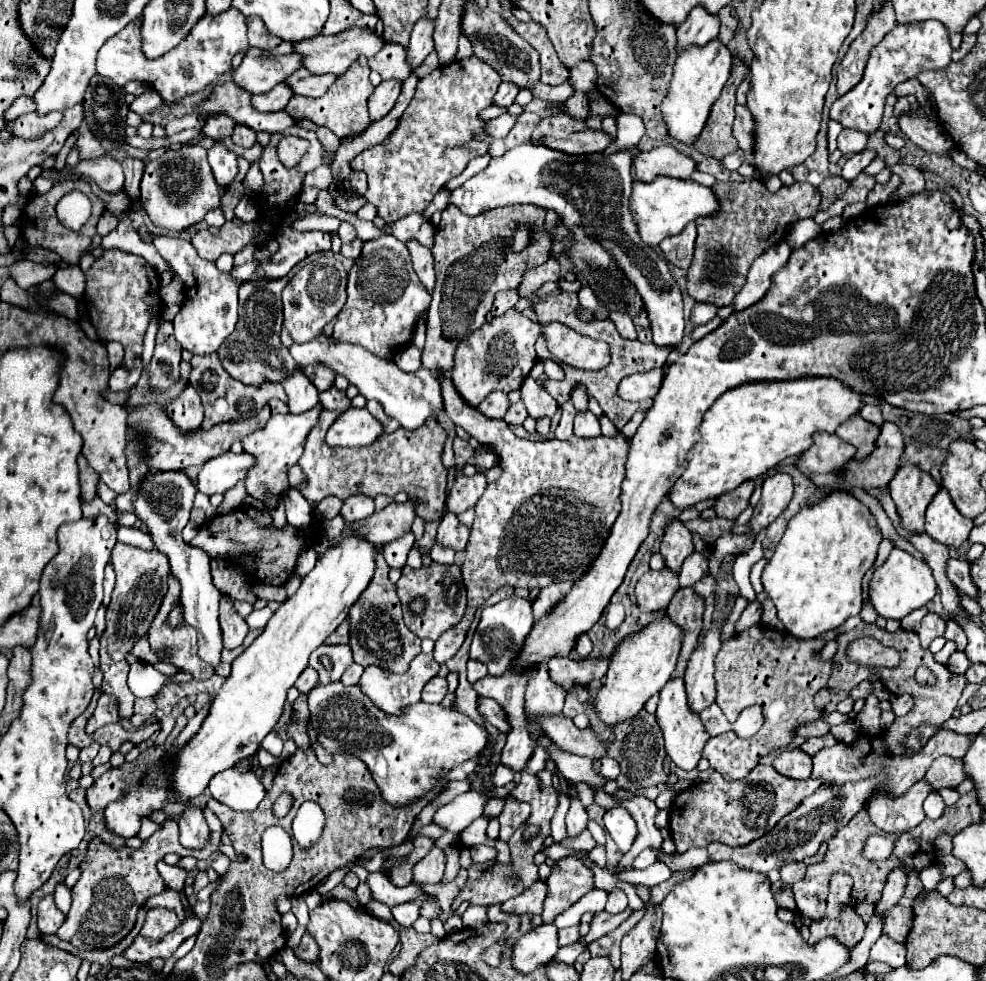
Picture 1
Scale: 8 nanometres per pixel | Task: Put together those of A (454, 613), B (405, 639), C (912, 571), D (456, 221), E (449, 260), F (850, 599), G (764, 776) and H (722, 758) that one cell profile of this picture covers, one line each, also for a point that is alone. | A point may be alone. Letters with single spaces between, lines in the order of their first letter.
A
B
C
D E
F
G
H

